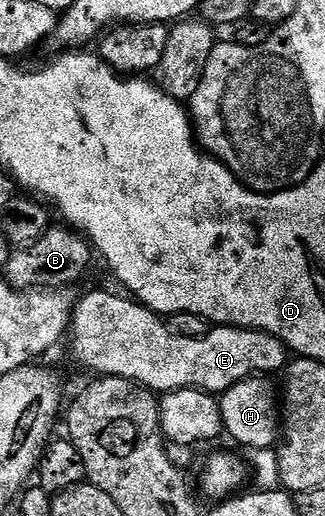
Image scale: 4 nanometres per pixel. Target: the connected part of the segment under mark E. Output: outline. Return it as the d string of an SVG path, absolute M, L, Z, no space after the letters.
M88 293L83 298L77 300L75 309L72 310L72 324L70 326L70 341L72 337L72 357L84 369L89 369L92 375L101 377L121 377L122 379L134 381L139 385L157 394L173 393L176 389L202 389L206 393L213 395L223 395L228 389L234 387L235 384L242 383L248 378L255 378L257 375L270 375L268 373L276 373L285 368L290 361L290 351L279 341L274 335L263 333L261 329L237 329L234 325L222 325L219 327L209 328L208 333L204 337L183 337L172 330L171 324L161 314L153 313L151 309L147 309L145 305L141 305L135 299L129 299L127 296L115 297L112 293Z

